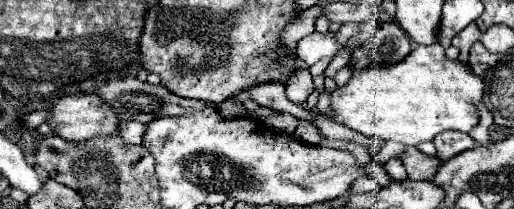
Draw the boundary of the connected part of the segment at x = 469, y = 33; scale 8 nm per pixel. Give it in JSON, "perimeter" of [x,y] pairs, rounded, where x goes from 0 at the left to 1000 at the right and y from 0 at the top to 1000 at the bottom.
{"perimeter":[[[914,110],[903,148],[895,148],[895,167],[887,167],[887,187],[879,187],[879,215],[895,234],[895,263],[911,263],[911,234],[918,225],[918,206],[934,196],[938,158],[930,148],[926,110]]]}

